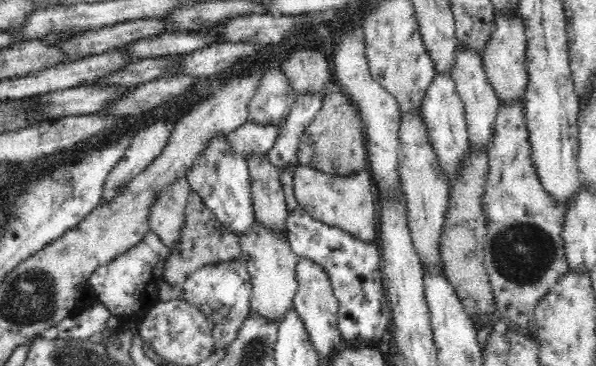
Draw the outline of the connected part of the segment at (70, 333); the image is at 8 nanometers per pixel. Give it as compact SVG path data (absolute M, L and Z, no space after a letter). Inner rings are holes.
M93 299L81 313L64 317L64 320L56 325L57 337L61 341L64 339L84 340L101 333L113 323L114 317L106 305L100 300Z

